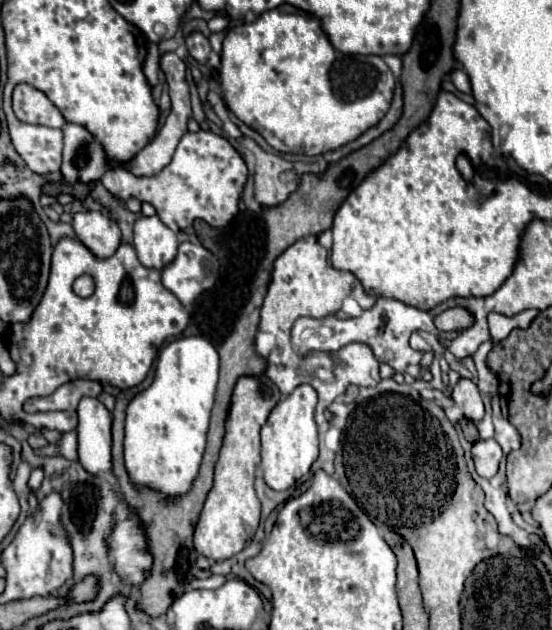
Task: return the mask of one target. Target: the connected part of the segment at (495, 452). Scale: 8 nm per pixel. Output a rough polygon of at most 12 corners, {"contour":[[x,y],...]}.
{"contour":[[495,439],[475,441],[471,455],[485,479],[495,477],[503,459]]}

